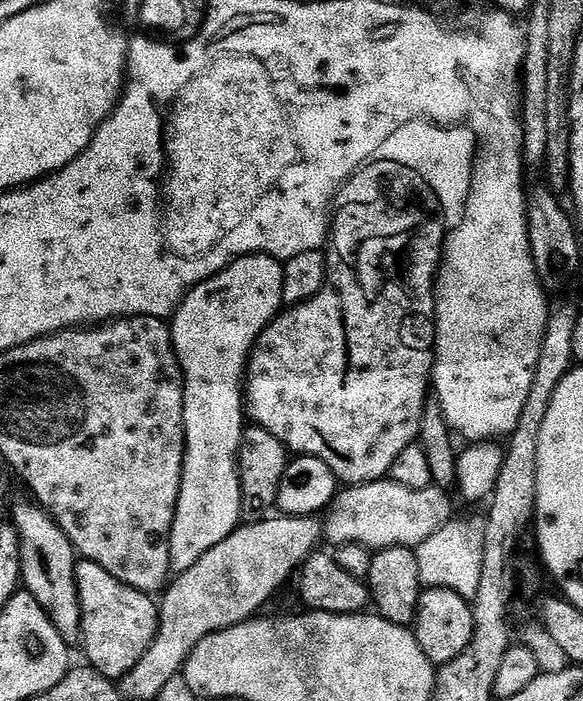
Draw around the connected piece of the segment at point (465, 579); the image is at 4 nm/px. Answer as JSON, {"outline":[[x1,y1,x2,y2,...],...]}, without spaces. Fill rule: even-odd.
{"outline":[[454,518,425,539,417,551,419,576,425,587,452,588,460,595,474,598,481,585,485,562,485,521]]}

